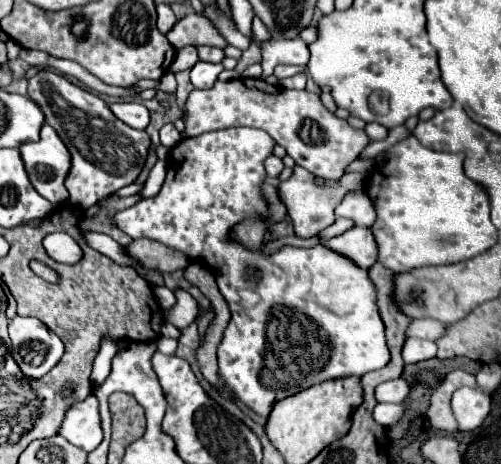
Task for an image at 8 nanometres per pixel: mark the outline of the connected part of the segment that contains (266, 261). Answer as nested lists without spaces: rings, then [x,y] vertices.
[[[233,127],[181,139],[167,155],[167,179],[159,195],[143,199],[115,215],[115,225],[131,235],[131,239],[147,237],[159,241],[185,253],[191,261],[203,263],[215,275],[219,291],[231,309],[229,325],[217,347],[219,379],[225,387],[219,387],[219,393],[227,401],[241,401],[261,417],[267,417],[279,399],[291,397],[305,387],[331,379],[363,377],[369,371],[385,367],[389,361],[383,335],[385,327],[375,305],[375,287],[365,269],[329,249],[295,249],[283,245],[269,255],[263,247],[251,251],[231,239],[231,229],[241,221],[241,203],[265,199],[261,193],[265,179],[263,163],[273,155],[275,145],[269,133],[249,127]]]

